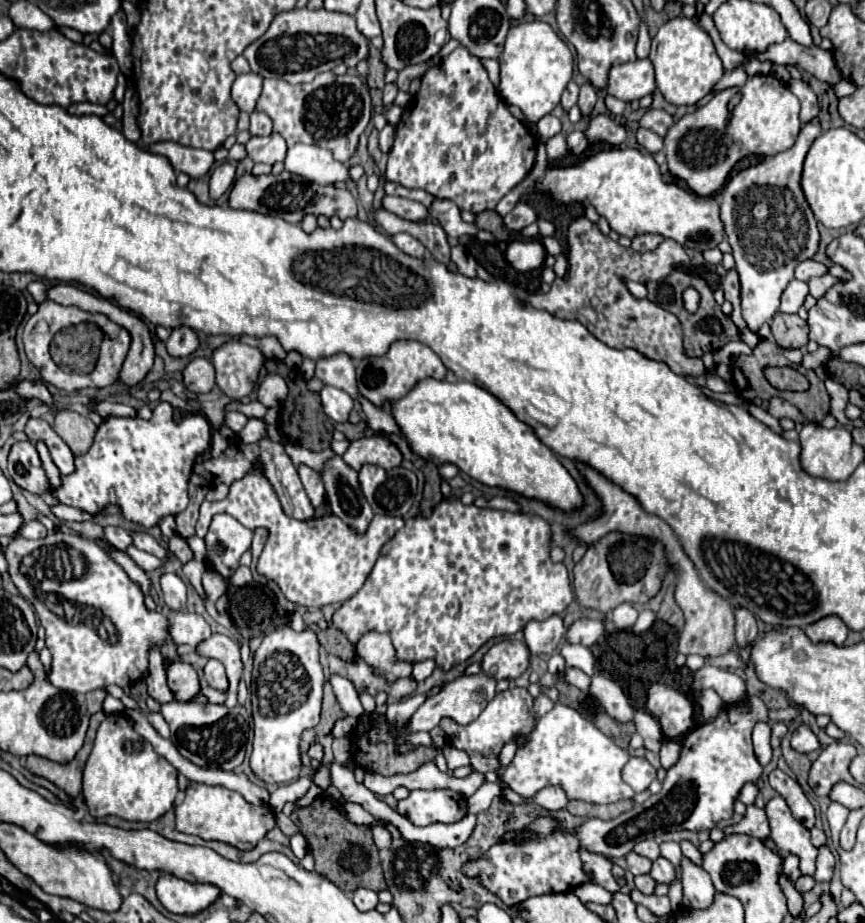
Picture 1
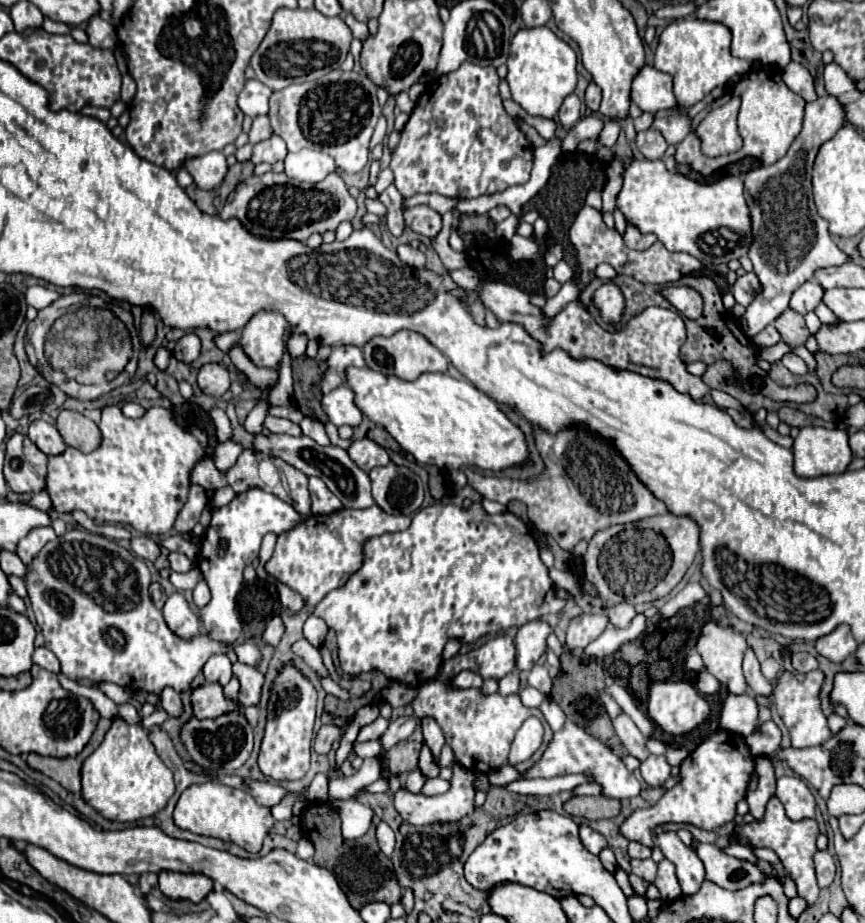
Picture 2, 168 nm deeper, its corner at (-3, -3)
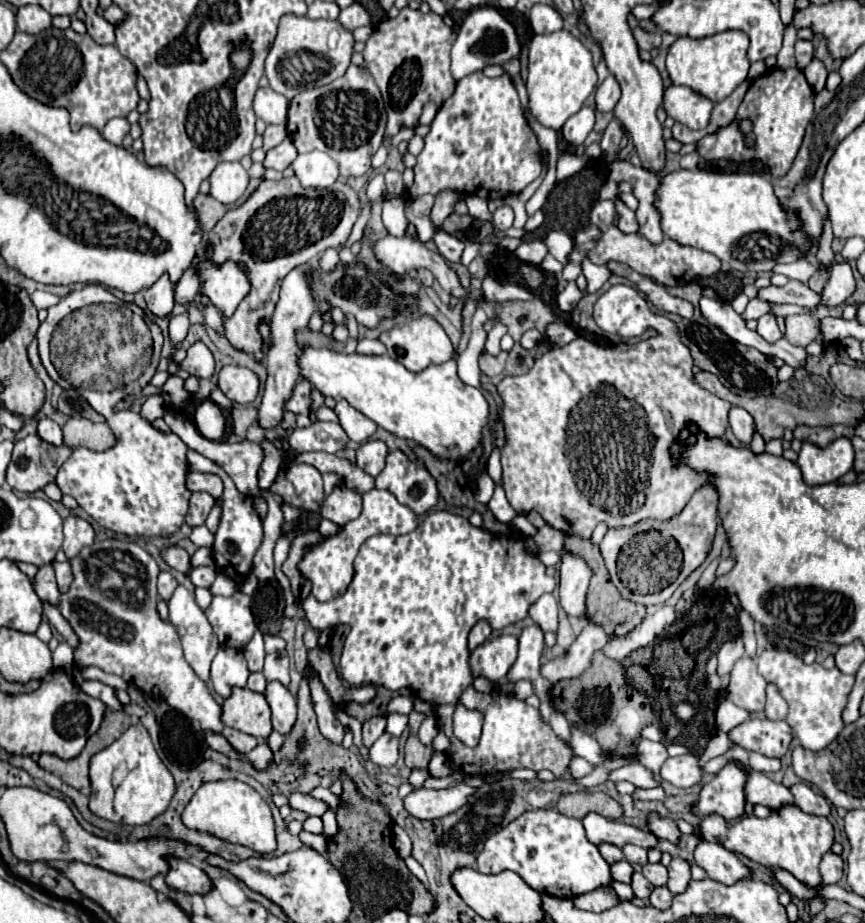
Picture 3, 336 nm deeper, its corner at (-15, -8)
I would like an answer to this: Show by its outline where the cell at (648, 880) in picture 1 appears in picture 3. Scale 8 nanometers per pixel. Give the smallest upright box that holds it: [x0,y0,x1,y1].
[632,867,652,901]

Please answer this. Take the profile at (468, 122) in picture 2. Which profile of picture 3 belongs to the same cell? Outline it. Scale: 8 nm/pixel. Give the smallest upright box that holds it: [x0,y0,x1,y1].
[410,71,542,199]

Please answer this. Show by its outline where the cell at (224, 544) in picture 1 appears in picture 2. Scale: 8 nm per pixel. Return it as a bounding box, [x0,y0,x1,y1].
[198,490,304,642]

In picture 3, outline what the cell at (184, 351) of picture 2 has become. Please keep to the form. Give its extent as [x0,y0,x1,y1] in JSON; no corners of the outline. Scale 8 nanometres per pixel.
[180,343,214,379]

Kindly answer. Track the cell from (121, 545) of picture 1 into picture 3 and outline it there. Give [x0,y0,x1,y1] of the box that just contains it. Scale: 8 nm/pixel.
[162,547,190,573]

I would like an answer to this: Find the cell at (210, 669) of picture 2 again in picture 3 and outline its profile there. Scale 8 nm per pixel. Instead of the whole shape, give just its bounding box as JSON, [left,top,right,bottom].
[210,647,250,699]

